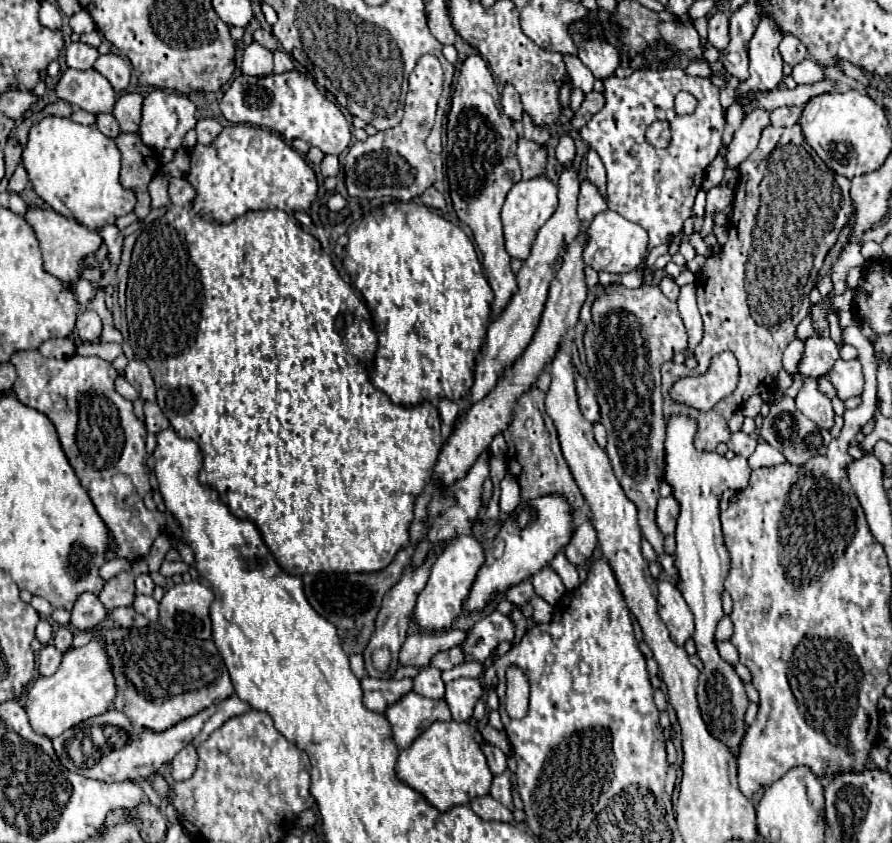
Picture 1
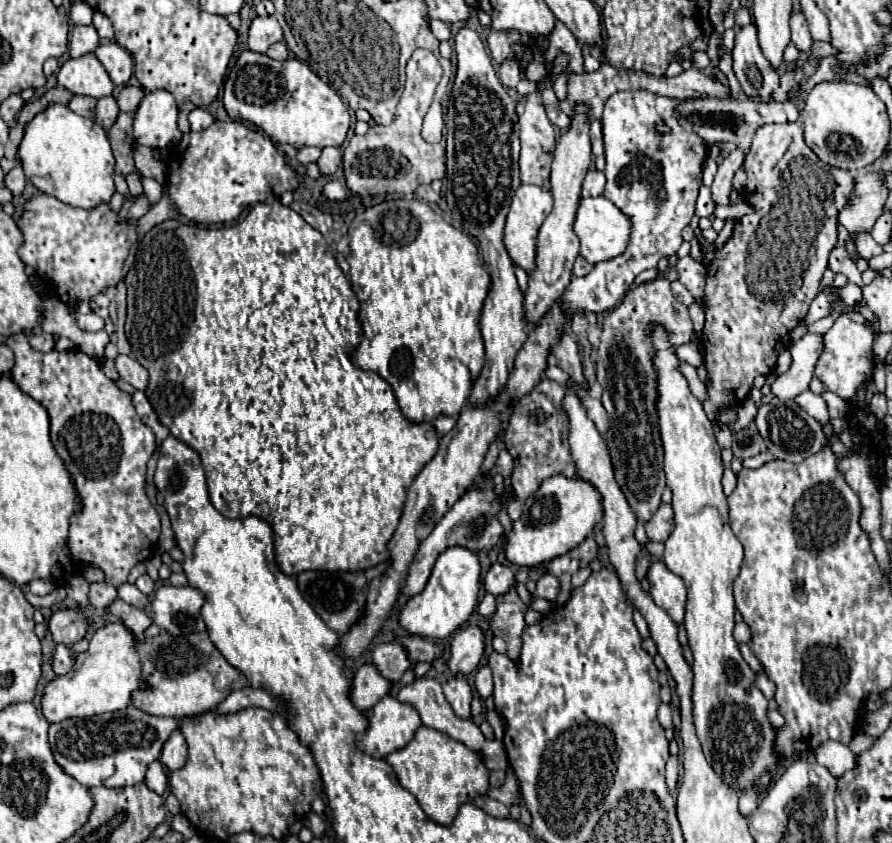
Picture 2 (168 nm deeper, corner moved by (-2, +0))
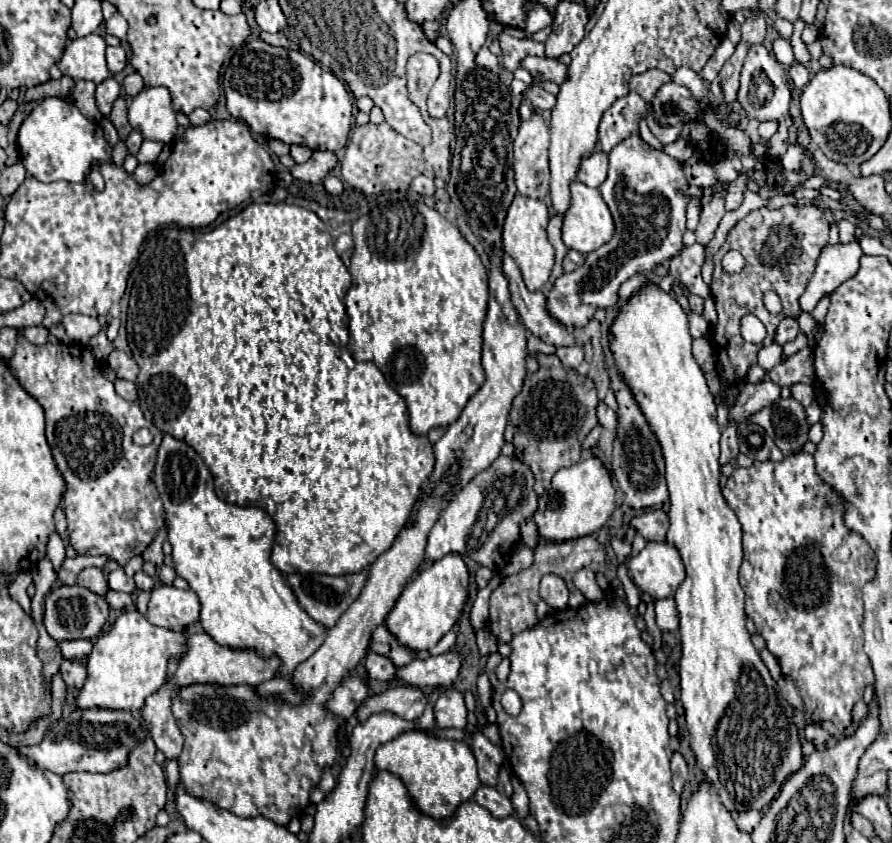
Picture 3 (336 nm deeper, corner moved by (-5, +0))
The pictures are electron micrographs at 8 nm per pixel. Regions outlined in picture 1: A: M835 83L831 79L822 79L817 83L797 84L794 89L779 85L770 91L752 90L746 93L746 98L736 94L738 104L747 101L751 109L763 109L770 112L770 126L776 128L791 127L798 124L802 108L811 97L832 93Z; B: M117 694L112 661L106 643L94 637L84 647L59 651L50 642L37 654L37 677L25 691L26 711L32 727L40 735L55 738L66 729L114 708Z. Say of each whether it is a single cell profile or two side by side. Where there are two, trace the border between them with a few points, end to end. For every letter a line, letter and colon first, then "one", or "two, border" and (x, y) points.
A: two, border (801, 108), (794, 105), (784, 105), (777, 106), (769, 111)
B: two, border (63, 652), (60, 665), (53, 674), (37, 675)

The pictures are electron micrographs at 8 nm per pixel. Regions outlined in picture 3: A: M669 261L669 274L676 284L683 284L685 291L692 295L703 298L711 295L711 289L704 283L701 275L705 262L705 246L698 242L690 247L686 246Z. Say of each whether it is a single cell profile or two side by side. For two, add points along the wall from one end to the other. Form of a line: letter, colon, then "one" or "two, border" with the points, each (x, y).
A: one

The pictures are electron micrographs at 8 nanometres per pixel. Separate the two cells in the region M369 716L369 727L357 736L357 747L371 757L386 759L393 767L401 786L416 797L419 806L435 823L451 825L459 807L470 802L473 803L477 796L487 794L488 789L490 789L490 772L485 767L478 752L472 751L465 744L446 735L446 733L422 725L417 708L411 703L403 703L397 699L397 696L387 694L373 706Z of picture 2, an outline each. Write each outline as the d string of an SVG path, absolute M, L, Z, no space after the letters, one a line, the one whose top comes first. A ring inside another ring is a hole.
M389 694L373 706L369 716L369 727L367 727L365 732L357 736L356 743L361 751L375 758L386 759L389 754L403 749L414 739L417 729L422 727L421 717L418 715L417 708L411 703L399 701L397 696L394 697Z
M426 725L419 727L414 739L403 749L389 754L386 761L393 767L401 786L411 795L414 795L425 814L440 825L451 825L459 807L470 802L473 803L477 796L486 795L488 789L490 789L490 772L485 767L478 752L472 751L465 744L446 735L446 733L441 733L441 731L436 731Z

